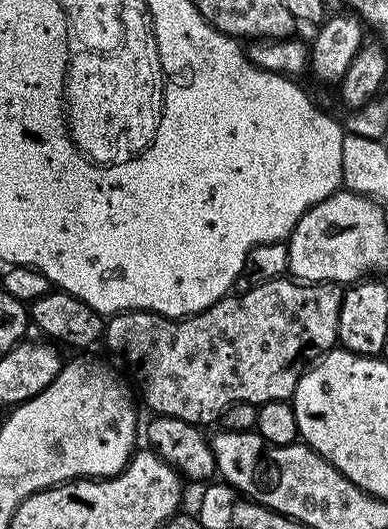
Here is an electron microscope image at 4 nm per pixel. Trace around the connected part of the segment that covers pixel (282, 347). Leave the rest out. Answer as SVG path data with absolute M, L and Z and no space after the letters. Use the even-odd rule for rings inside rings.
M289 276L272 278L270 282L258 282L248 287L246 294L238 298L226 296L220 298L209 310L202 314L190 314L188 318L168 318L162 314L154 314L151 310L122 310L121 313L112 315L105 323L105 337L103 346L106 346L117 358L122 358L129 365L133 378L137 381L136 389L139 398L153 409L154 415L166 414L179 420L206 424L216 423L221 413L231 405L232 402L251 402L260 404L262 402L284 402L292 399L299 380L305 374L307 367L318 361L322 354L328 354L330 350L338 345L337 329L339 328L339 312L341 311L342 287L336 282L302 282L294 280Z

